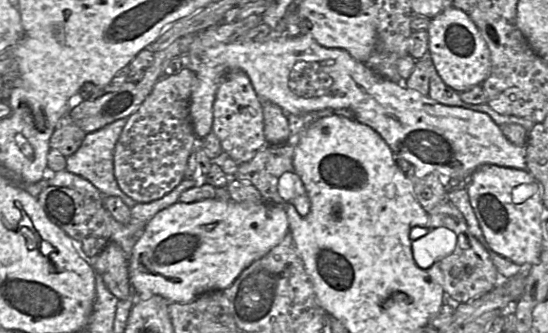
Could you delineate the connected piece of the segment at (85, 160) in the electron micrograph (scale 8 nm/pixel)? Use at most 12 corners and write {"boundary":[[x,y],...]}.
{"boundary":[[127,118],[86,134],[66,158],[66,171],[103,196],[137,202],[114,176],[115,145]]}

